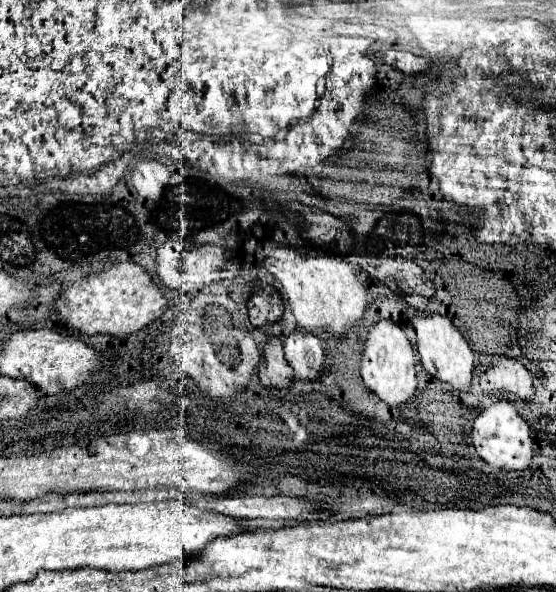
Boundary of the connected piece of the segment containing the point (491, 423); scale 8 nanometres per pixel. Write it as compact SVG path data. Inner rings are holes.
M497 401L489 409L481 411L473 425L473 447L477 455L499 471L523 471L529 467L533 457L533 439L529 425L519 417L517 409L509 401Z

